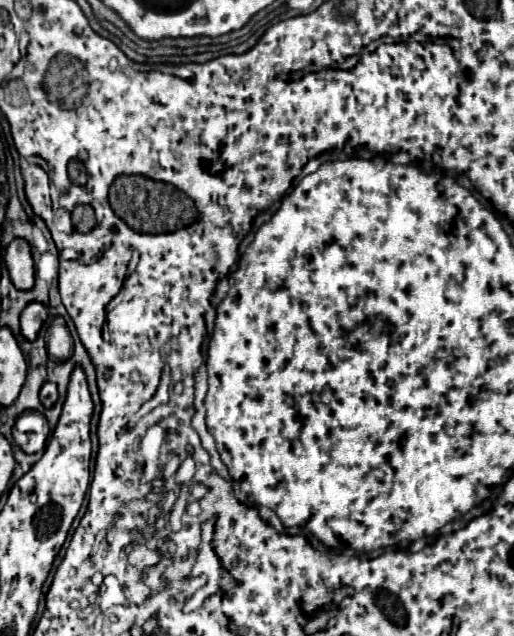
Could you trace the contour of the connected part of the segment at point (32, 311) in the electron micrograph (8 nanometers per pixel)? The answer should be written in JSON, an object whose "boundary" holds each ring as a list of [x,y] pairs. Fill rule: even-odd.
{"boundary":[[[32,302],[24,308],[22,316],[20,316],[20,322],[22,322],[22,336],[26,340],[36,340],[42,324],[46,322],[48,318],[48,312],[44,308],[44,304],[40,302]]]}

